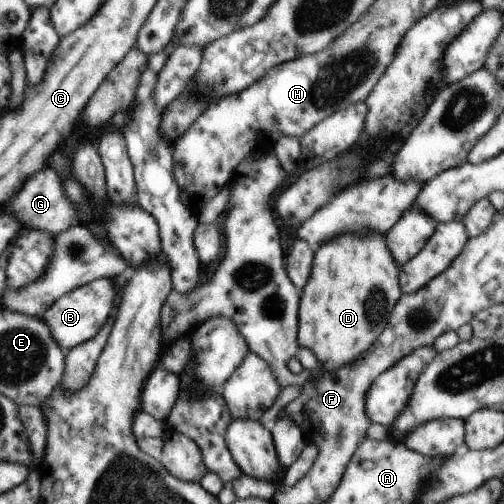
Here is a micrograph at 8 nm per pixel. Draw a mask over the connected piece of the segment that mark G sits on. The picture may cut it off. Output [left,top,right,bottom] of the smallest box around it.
[8,168,82,235]

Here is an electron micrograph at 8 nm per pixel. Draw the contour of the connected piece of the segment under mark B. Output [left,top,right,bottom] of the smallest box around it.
[42,279,120,354]

